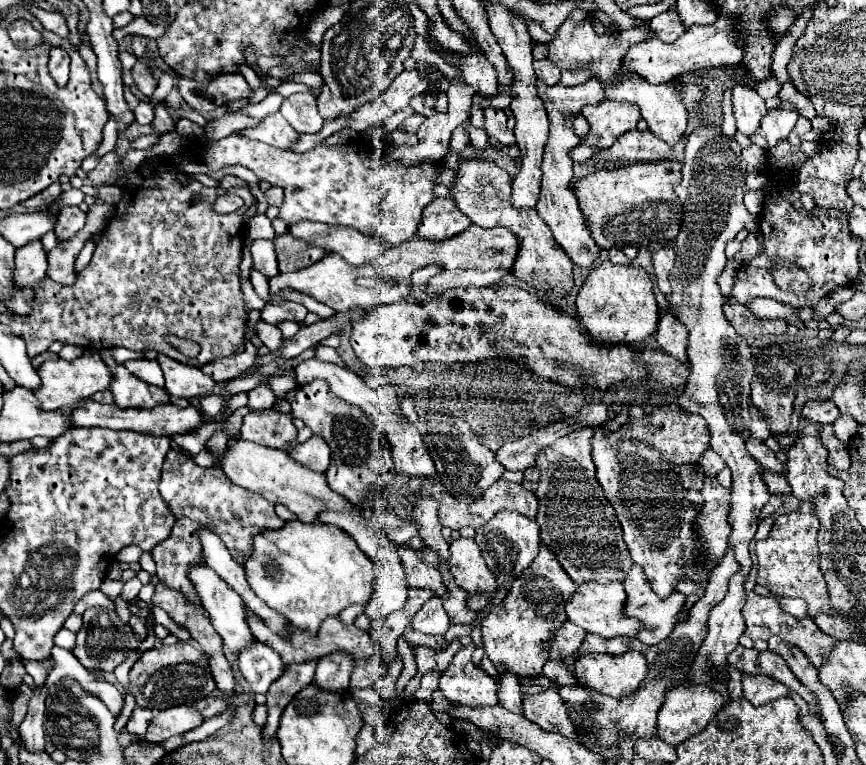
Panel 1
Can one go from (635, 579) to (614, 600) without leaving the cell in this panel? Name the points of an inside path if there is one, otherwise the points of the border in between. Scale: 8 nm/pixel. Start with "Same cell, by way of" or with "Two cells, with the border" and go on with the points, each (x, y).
Two cells, with the border (622, 582), (627, 595), (624, 613), (627, 614), (627, 618), (639, 619), (640, 623), (644, 625), (644, 627), (646, 628), (639, 634), (639, 638)

